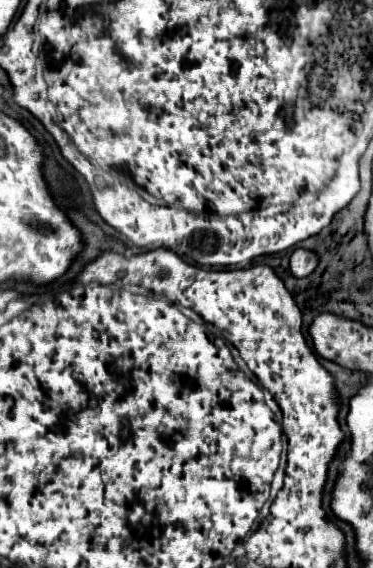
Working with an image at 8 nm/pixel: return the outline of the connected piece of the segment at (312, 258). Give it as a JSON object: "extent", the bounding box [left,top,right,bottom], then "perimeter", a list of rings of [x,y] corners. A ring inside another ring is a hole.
{"extent":[291,248,319,278],"perimeter":[[[297,248],[297,250],[291,254],[291,272],[293,272],[293,276],[297,276],[297,278],[309,276],[309,274],[317,268],[317,262],[319,262],[317,252],[305,250],[305,248]]]}

